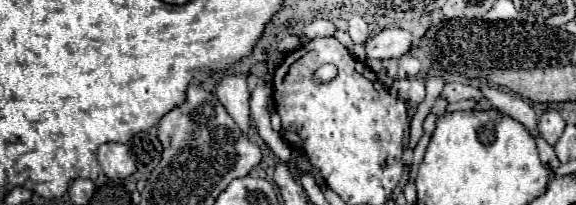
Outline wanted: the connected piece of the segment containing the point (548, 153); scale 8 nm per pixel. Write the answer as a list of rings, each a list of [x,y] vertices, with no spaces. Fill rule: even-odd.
[[[540,136],[536,138],[536,144],[538,144],[538,152],[540,152],[540,160],[548,166],[548,168],[552,168],[552,170],[556,170],[558,166],[560,166],[560,160],[556,158],[556,154],[554,154],[554,148],[548,144],[548,142],[544,142]]]

